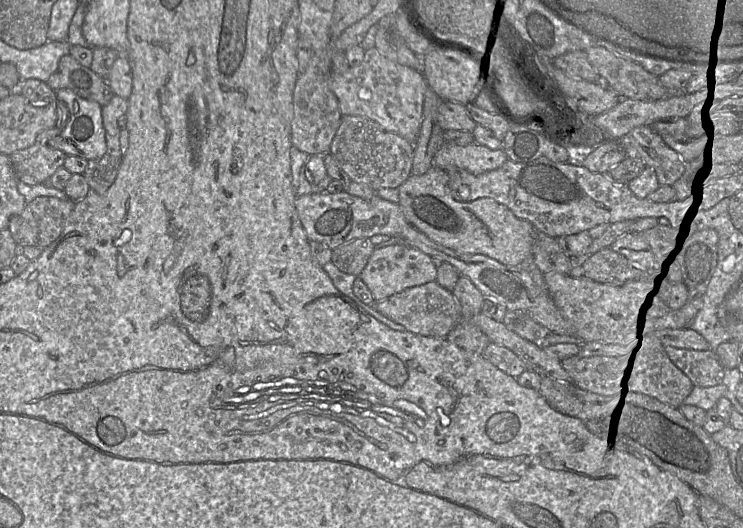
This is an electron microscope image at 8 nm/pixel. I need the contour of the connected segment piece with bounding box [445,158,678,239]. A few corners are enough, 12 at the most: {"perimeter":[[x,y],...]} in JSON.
{"perimeter":[[508,159],[445,171],[555,239],[678,214],[584,166]]}

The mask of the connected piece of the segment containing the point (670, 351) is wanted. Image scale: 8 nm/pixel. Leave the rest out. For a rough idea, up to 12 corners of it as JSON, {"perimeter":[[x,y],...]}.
{"perimeter":[[670,347],[672,364],[693,386],[722,384],[724,369],[712,350]]}

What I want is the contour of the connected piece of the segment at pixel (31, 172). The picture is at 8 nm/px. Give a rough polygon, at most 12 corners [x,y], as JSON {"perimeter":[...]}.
{"perimeter":[[35,143],[8,156],[18,180],[49,182],[67,155]]}

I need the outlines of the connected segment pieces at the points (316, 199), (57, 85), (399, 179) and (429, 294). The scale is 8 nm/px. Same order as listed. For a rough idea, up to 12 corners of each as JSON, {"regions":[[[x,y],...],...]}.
{"regions":[[[346,191],[298,196],[308,239],[331,250],[408,226],[398,203]],[[72,56],[61,58],[46,82],[105,106],[114,93],[106,79]],[[343,116],[329,153],[375,192],[412,174],[414,144]],[[436,281],[373,306],[407,331],[446,338],[462,321]]]}

